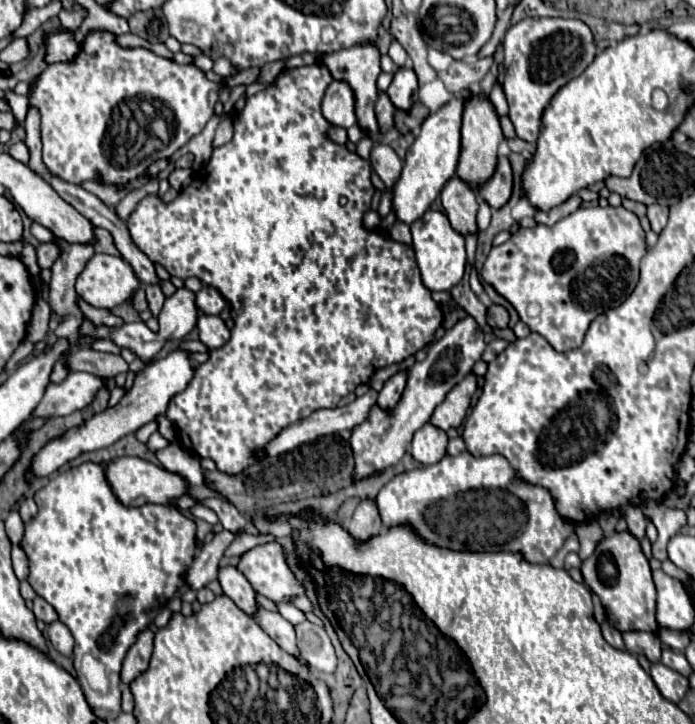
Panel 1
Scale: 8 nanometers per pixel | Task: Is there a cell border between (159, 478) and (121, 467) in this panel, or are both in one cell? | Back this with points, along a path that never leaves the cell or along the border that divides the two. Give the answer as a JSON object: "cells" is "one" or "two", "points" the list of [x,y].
{"cells":"one","points":[[130,488]]}

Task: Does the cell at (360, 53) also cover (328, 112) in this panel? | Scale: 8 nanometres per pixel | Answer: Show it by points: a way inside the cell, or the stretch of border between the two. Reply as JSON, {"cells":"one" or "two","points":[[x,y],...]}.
{"cells":"two","points":[[334,79],[344,79],[345,82],[349,83],[349,86],[352,86],[354,95],[356,95],[357,123]]}

